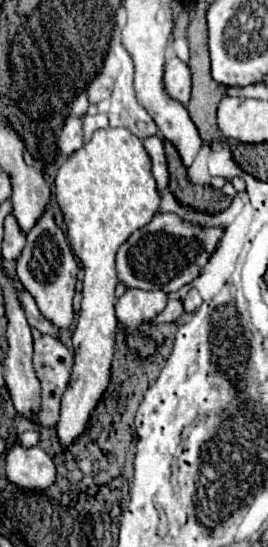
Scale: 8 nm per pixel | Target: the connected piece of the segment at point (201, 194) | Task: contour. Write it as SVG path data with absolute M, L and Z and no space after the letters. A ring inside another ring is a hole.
M165 140L165 154L167 154L167 166L169 166L169 190L177 198L181 206L187 206L195 212L207 212L207 214L219 214L229 208L231 198L221 196L219 190L213 190L209 186L195 186L189 182L185 174L185 166L171 142Z

